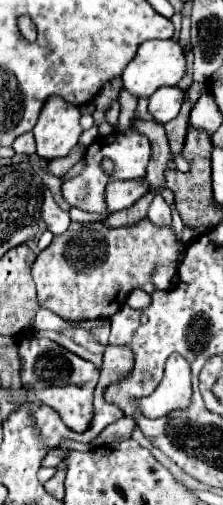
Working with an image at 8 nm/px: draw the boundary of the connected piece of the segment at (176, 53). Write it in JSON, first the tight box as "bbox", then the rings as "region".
{"bbox":[122,40,186,98],"region":[[[148,40],[138,48],[136,58],[124,68],[122,82],[130,94],[134,94],[138,98],[142,98],[142,96],[150,98],[162,86],[176,86],[184,74],[186,74],[186,54],[184,54],[184,48],[180,42]]]}

